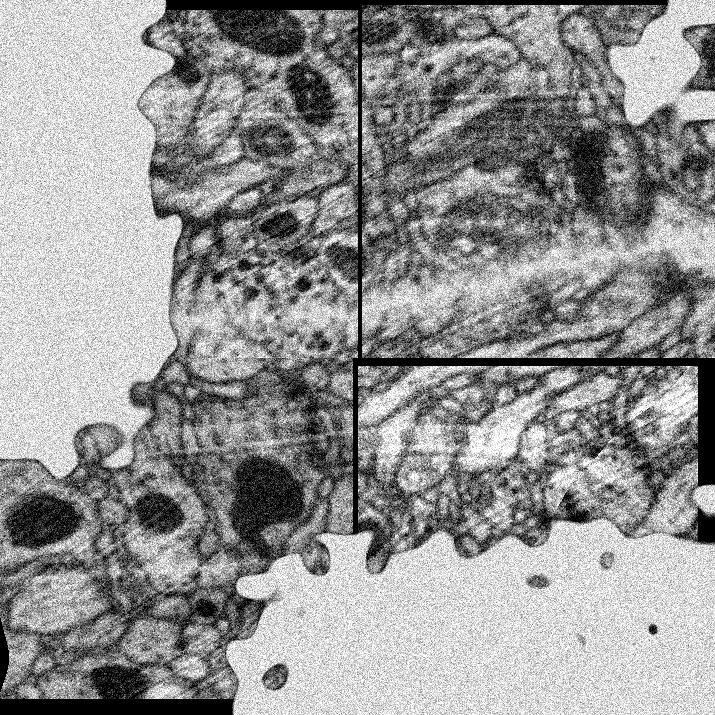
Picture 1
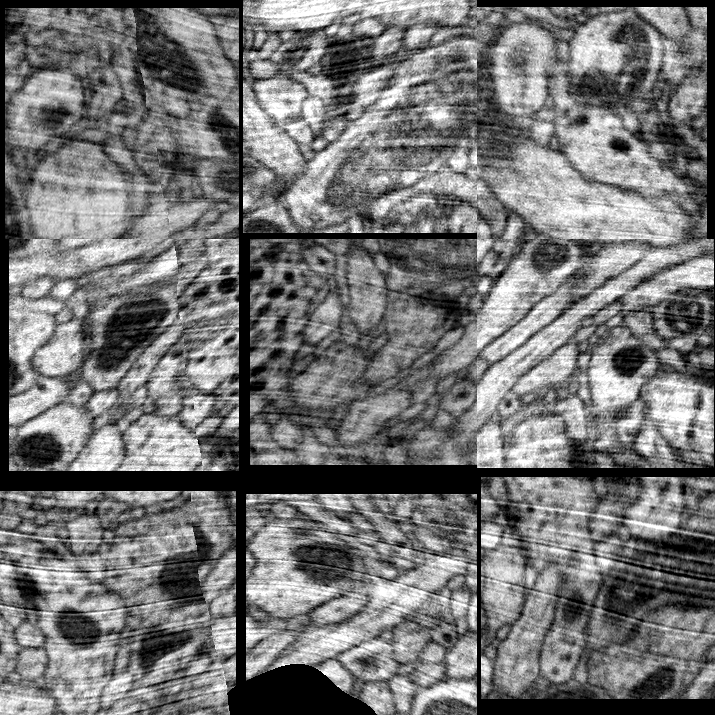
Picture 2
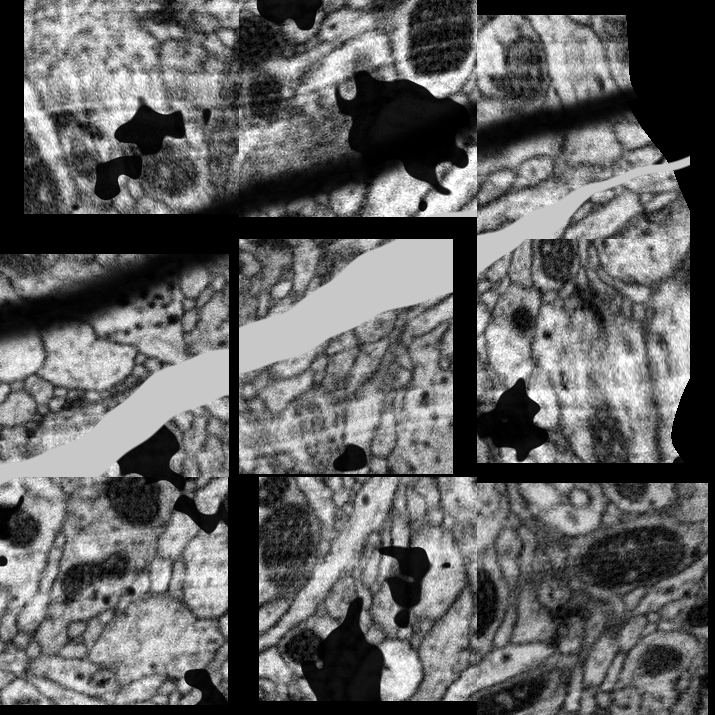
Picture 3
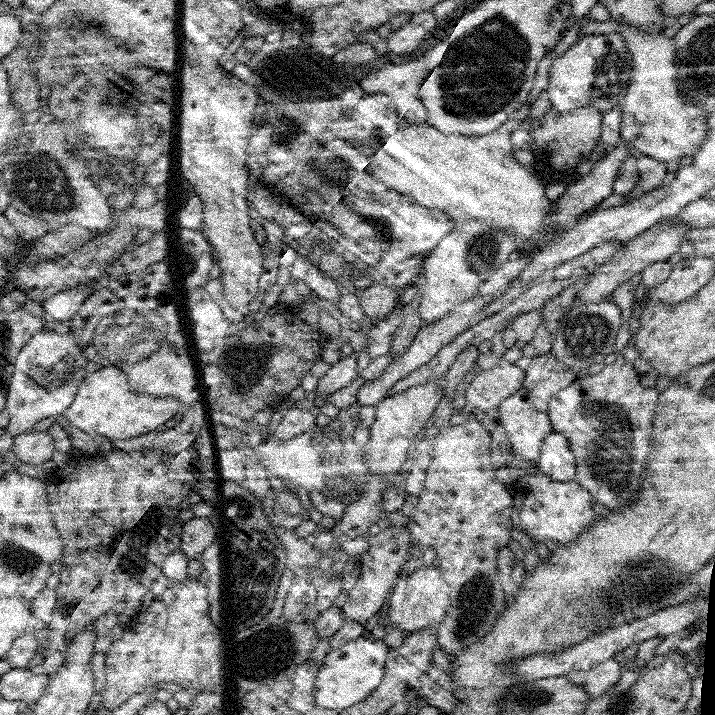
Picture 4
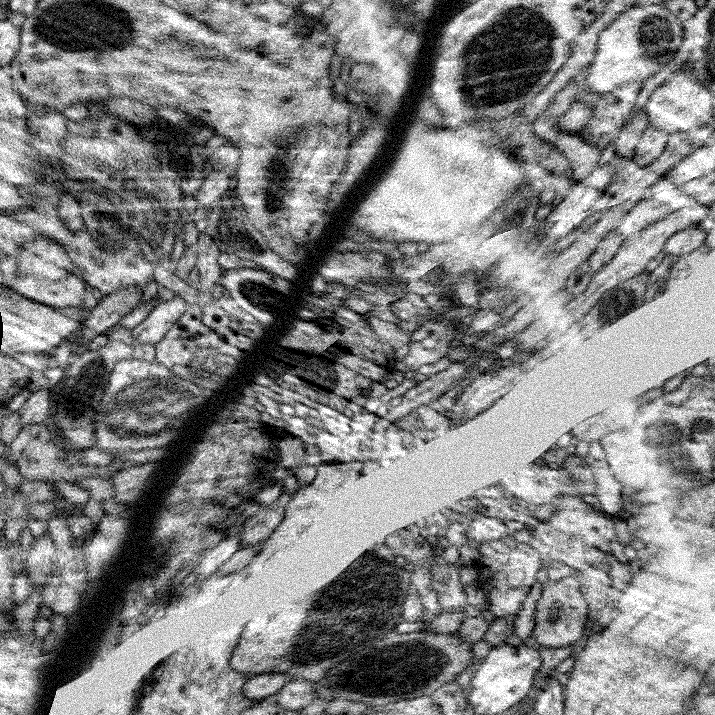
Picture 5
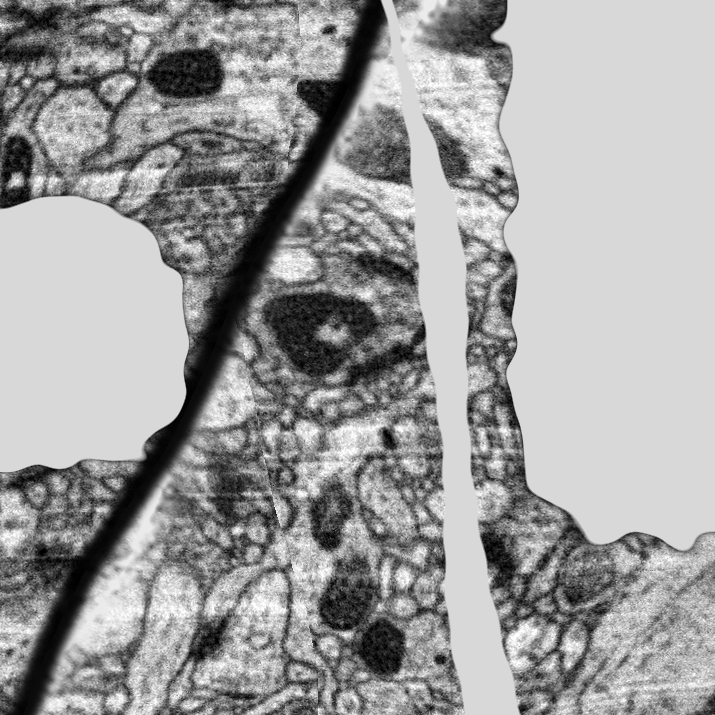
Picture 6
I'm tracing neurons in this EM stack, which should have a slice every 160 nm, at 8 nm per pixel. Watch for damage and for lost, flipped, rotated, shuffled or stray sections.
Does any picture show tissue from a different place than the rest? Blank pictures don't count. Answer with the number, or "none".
none

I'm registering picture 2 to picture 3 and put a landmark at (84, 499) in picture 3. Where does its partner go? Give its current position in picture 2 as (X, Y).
(147, 590)

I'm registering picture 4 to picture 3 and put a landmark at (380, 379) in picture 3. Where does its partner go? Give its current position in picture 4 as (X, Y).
(398, 426)

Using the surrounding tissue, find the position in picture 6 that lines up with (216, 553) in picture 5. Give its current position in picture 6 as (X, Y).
(247, 562)

